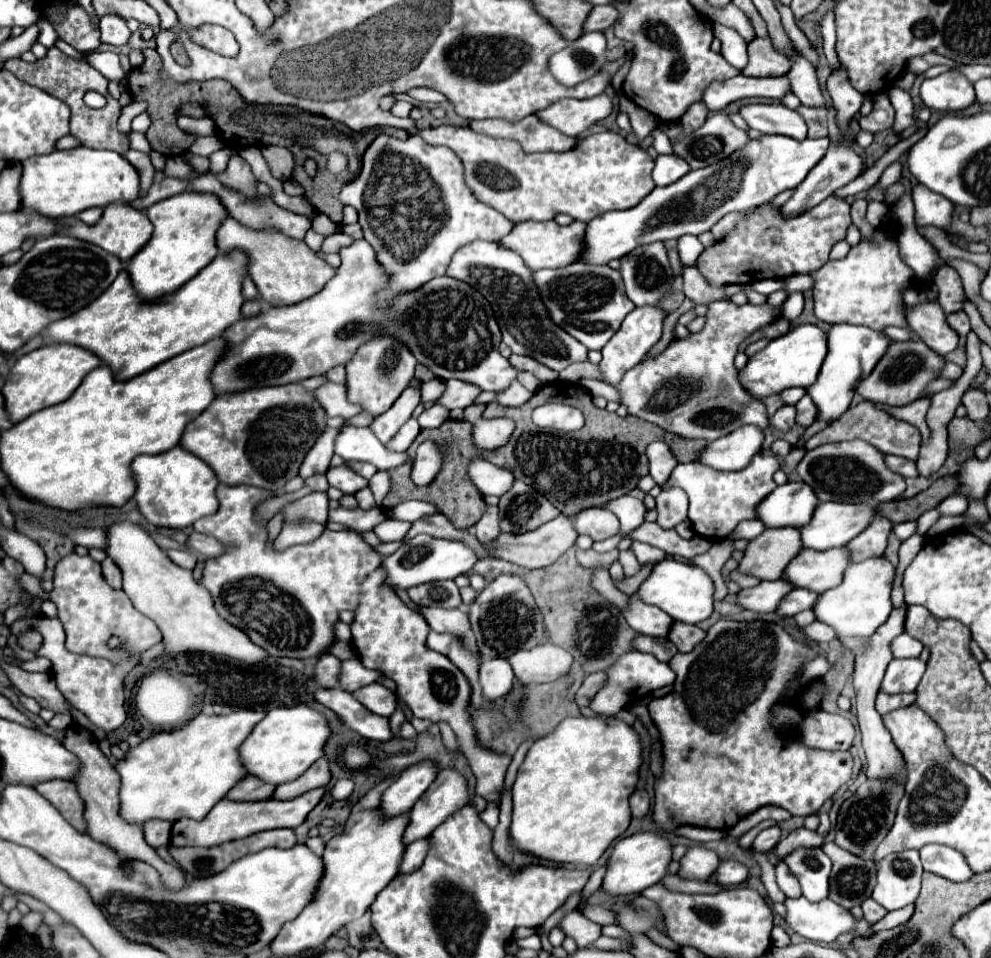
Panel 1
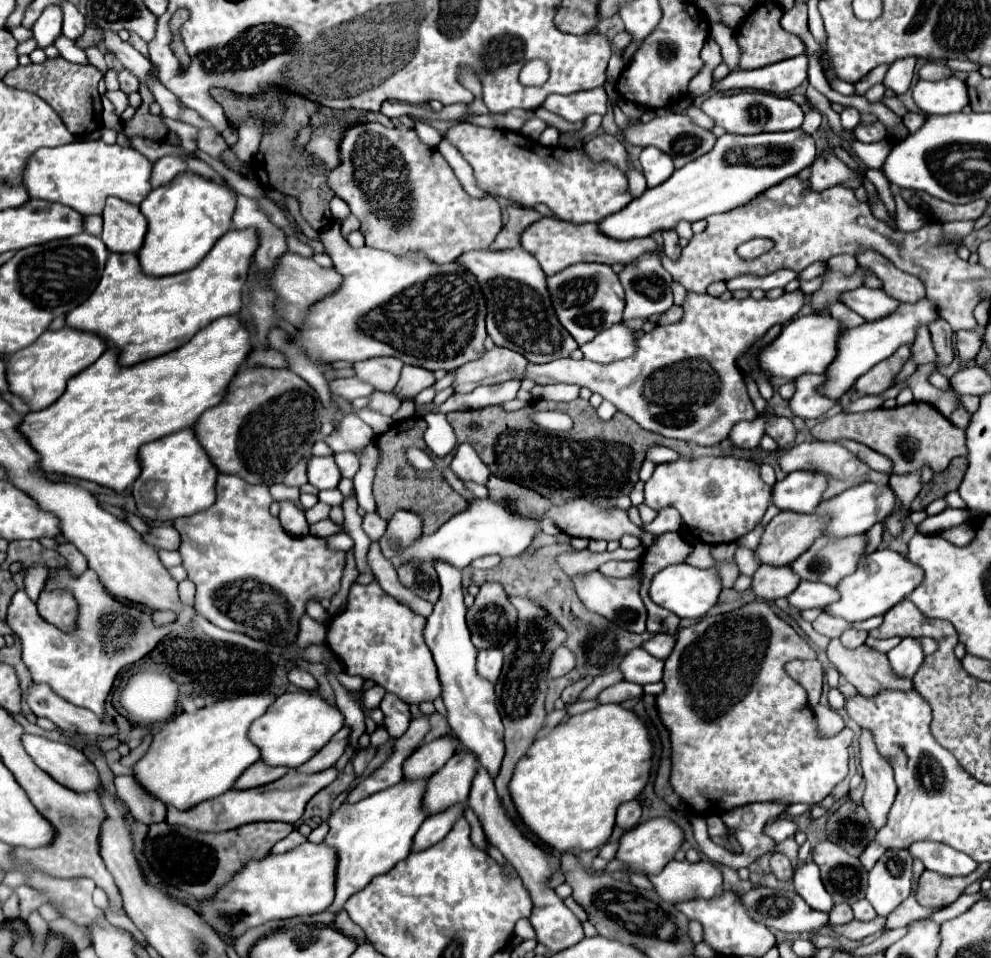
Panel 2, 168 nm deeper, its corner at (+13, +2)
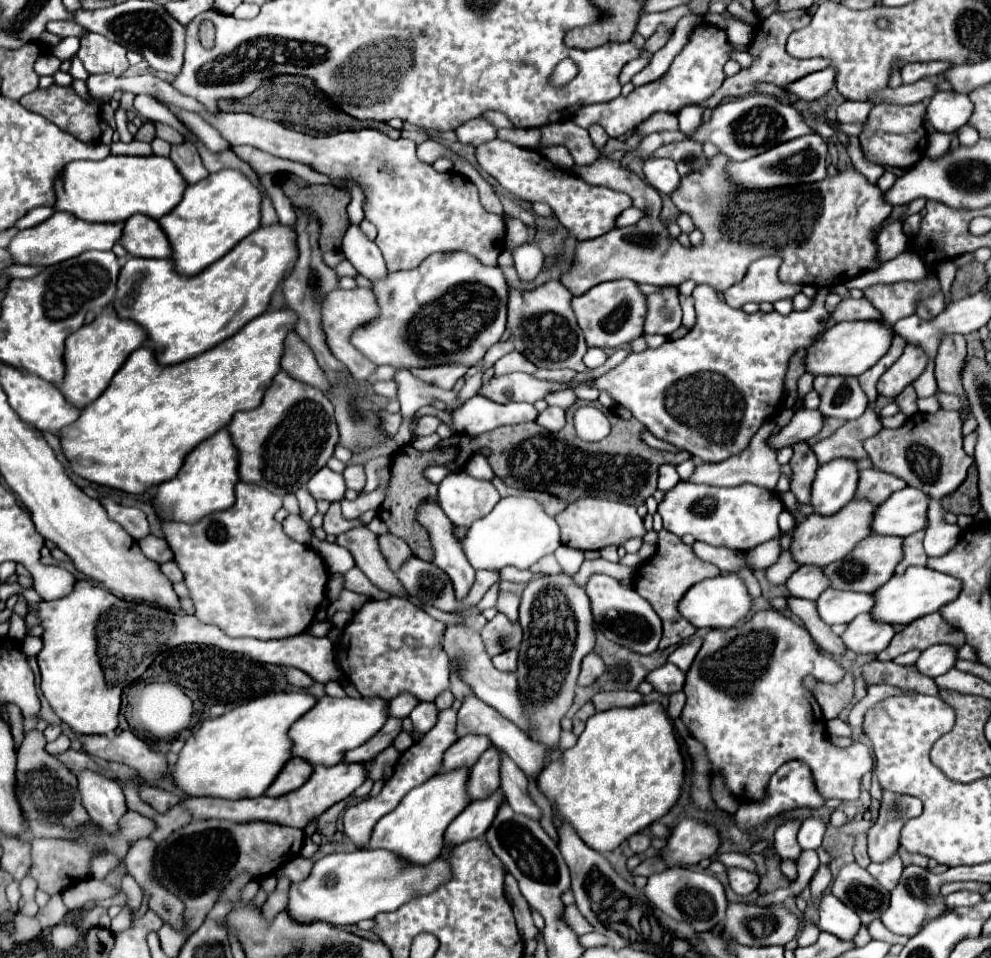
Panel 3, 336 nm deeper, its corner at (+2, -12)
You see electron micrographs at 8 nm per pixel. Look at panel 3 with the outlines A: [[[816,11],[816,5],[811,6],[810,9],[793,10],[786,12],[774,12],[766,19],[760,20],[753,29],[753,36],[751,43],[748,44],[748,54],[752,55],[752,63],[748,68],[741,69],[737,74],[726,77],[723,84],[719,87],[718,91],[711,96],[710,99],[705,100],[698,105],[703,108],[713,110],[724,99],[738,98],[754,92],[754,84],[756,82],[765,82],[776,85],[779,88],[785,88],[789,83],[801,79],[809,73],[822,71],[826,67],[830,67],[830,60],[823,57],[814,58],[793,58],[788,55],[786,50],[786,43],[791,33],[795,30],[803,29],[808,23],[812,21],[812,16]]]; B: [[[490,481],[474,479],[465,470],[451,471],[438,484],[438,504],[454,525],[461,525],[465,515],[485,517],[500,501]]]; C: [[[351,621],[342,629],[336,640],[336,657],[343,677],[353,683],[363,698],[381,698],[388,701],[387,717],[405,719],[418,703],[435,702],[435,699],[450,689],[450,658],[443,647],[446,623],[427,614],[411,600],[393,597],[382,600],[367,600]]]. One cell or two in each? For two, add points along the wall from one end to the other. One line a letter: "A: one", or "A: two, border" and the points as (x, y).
A: one
B: one
C: two, border (388, 701), (398, 694), (410, 693), (420, 702)

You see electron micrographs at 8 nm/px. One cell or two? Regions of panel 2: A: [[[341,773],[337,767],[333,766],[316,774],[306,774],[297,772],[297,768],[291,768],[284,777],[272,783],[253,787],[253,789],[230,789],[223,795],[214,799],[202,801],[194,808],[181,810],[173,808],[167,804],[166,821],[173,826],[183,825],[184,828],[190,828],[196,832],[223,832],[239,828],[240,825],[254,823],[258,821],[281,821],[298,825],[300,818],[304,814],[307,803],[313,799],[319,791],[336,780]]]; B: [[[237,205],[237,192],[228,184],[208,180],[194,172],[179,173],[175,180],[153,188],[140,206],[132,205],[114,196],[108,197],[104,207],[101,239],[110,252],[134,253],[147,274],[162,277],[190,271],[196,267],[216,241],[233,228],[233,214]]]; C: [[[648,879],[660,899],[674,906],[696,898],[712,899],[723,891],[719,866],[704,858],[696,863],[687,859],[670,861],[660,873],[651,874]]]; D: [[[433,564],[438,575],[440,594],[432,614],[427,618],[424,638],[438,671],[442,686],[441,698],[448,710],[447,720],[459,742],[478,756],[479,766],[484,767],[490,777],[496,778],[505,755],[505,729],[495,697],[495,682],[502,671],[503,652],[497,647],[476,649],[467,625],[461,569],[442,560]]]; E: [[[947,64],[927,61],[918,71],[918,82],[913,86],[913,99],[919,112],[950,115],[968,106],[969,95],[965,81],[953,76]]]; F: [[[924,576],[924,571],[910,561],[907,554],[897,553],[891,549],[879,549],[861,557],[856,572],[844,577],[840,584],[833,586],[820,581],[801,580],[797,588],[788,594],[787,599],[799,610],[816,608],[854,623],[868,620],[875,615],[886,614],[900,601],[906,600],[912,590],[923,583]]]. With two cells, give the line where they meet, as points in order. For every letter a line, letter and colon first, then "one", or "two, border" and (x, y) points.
A: one
B: two, border (139, 206), (139, 211), (146, 220), (146, 231), (137, 254)
C: one
D: two, border (479, 650), (476, 656), (476, 670), (485, 679), (490, 680), (494, 684)
E: two, border (952, 76), (937, 80), (919, 80)
F: two, border (835, 586), (838, 599), (832, 601), (822, 610)

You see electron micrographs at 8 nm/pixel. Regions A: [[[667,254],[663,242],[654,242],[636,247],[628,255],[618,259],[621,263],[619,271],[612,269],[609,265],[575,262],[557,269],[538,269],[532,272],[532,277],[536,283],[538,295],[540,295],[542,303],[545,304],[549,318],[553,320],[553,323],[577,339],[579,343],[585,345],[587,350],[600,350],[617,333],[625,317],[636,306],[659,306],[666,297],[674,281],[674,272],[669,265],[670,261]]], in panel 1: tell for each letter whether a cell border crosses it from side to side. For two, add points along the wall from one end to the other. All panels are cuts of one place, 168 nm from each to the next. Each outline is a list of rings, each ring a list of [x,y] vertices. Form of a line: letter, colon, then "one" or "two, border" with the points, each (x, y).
A: two, border (619, 271), (626, 296), (635, 306)

